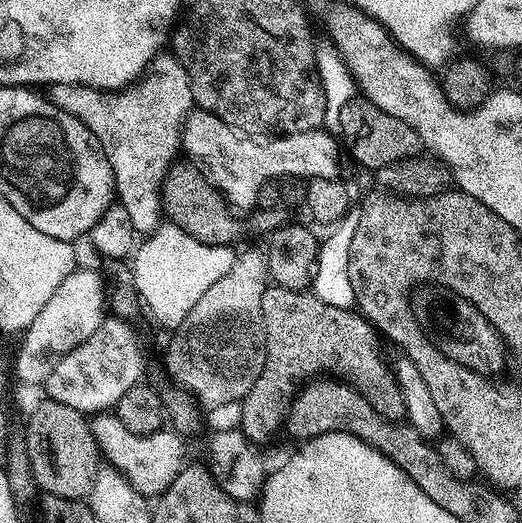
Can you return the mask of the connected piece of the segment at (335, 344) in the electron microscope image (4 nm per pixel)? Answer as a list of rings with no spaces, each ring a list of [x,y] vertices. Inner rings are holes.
[[[269,286],[262,294],[262,326],[266,342],[264,369],[262,374],[258,374],[258,382],[250,386],[250,394],[246,394],[238,404],[238,409],[240,408],[238,428],[252,440],[253,445],[260,446],[279,428],[281,431],[282,425],[287,421],[292,401],[298,395],[298,389],[325,374],[355,388],[363,400],[370,402],[375,412],[381,412],[388,420],[400,422],[405,419],[403,394],[400,392],[397,373],[391,367],[388,369],[388,364],[384,361],[384,352],[380,349],[382,337],[359,311],[330,306],[308,290],[295,292]]]

